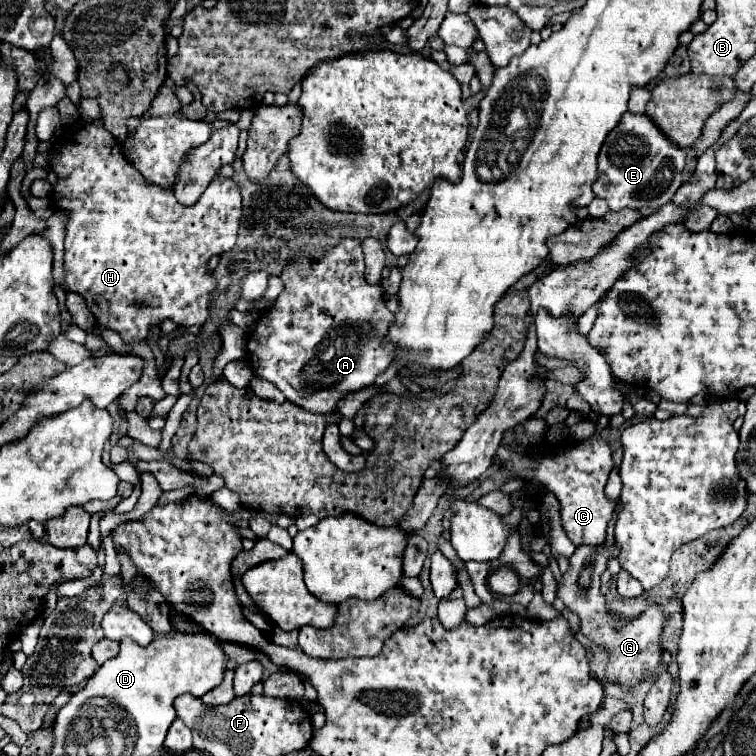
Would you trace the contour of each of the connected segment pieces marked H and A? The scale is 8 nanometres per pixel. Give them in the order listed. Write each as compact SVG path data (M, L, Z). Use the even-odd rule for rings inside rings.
M101 120L83 124L81 132L65 126L53 142L53 152L57 152L57 164L51 164L51 170L57 174L53 204L55 210L69 214L65 224L65 280L61 286L85 298L97 326L121 334L127 344L147 340L151 328L161 326L165 320L201 326L209 318L209 306L217 288L207 262L211 256L229 252L237 240L241 192L235 180L217 174L197 204L181 206L171 190L159 190L159 186L143 182L123 156L119 140L109 134Z
M353 238L341 240L341 244L331 248L321 262L311 264L307 258L291 262L281 274L285 292L277 298L273 310L261 314L253 334L249 336L247 354L253 372L273 382L285 394L287 402L311 414L333 412L343 394L371 386L373 380L391 364L393 346L383 344L383 338L393 322L393 312L385 306L383 288L379 284L367 286L363 270L363 250L359 240Z

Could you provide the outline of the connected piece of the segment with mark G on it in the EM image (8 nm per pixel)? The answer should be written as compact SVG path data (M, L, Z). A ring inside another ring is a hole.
M613 544L611 548L601 546L579 546L575 554L569 558L569 570L563 574L563 584L557 588L557 596L565 602L581 618L581 632L589 640L601 644L609 652L607 676L611 682L619 682L625 688L631 688L641 682L643 676L657 670L661 662L661 630L665 624L665 614L659 604L653 604L643 612L643 616L627 622L611 612L605 610L605 596L599 592L601 574L607 570L607 562L617 558L619 546Z

